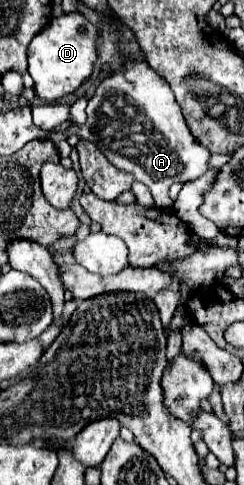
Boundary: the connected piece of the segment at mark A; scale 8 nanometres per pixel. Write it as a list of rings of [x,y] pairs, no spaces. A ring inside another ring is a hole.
[[[125,62],[109,78],[105,78],[97,86],[93,100],[87,104],[87,124],[83,128],[69,128],[69,132],[81,136],[81,140],[93,142],[117,170],[127,172],[135,180],[143,182],[151,190],[157,208],[169,208],[167,192],[173,182],[193,182],[209,168],[211,152],[205,150],[205,146],[191,134],[167,82],[159,78],[159,74],[145,62]]]

